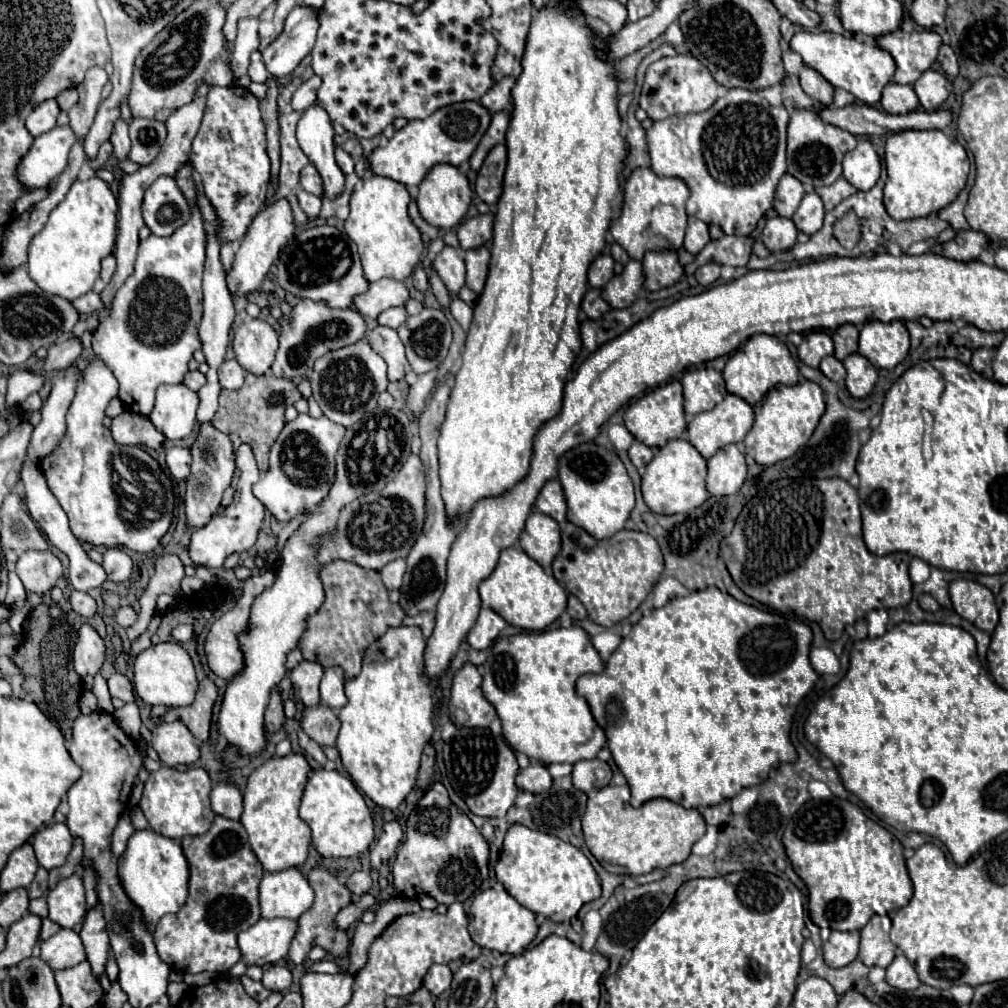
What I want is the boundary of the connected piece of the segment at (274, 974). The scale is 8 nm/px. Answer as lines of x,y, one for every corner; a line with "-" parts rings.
273,964
267,972
263,972
263,986
269,990
287,990
291,986
291,972
283,964

